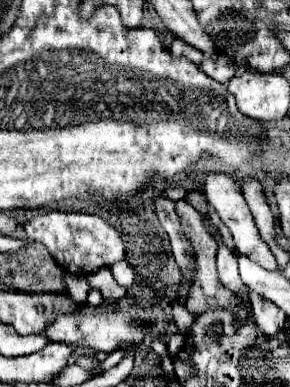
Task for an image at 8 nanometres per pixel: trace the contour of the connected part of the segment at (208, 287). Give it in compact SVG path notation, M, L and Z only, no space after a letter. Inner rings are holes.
M178 200L176 202L176 214L180 218L180 226L184 230L184 236L188 238L188 242L192 244L194 248L194 258L196 258L196 268L194 268L194 278L192 278L192 288L188 292L188 310L192 314L202 314L206 310L214 310L214 308L236 308L238 306L238 298L234 296L234 292L230 290L224 290L218 282L218 274L216 274L216 250L218 250L218 244L216 240L210 236L210 232L206 230L204 222L202 222L202 216L196 208L192 208L186 200Z

